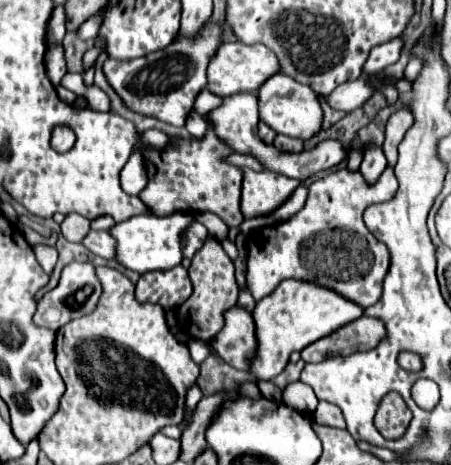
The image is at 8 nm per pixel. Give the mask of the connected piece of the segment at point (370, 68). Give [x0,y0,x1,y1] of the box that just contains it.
[364,36,404,74]

